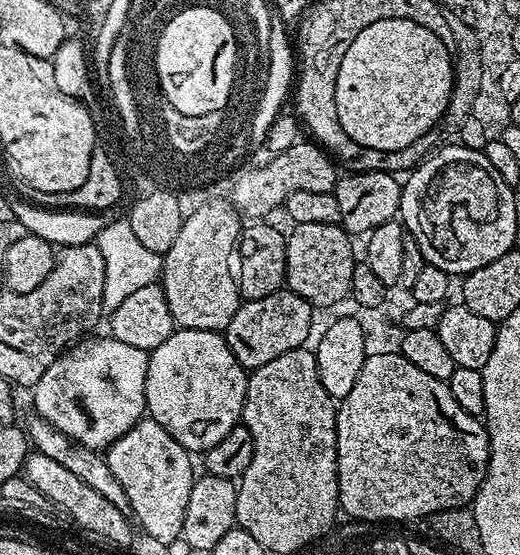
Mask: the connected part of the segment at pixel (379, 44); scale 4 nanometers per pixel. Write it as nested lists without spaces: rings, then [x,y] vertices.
[[[404,19],[377,21],[369,25],[369,29],[361,29],[361,33],[353,37],[349,49],[345,49],[345,57],[341,57],[341,69],[337,69],[335,86],[341,129],[345,129],[351,140],[363,149],[390,152],[404,149],[422,135],[430,135],[436,130],[449,105],[454,79],[452,52],[433,33],[429,33],[425,25]]]

